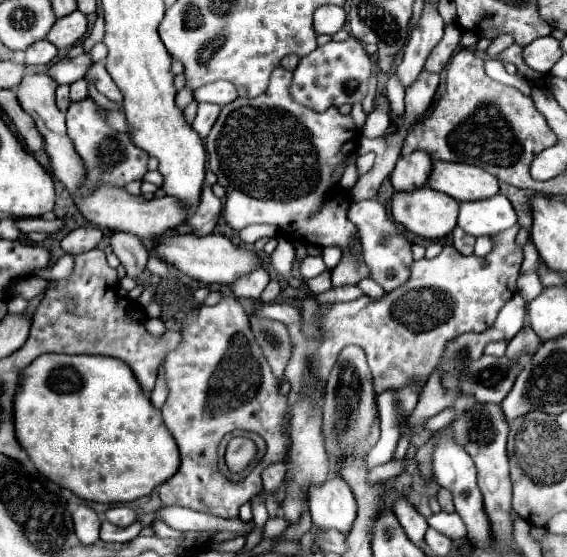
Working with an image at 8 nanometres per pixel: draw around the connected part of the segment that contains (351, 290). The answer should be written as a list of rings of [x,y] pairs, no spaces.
[[[341,286],[341,288],[331,288],[325,294],[319,294],[319,300],[323,302],[349,302],[363,296],[363,292],[357,286]]]

